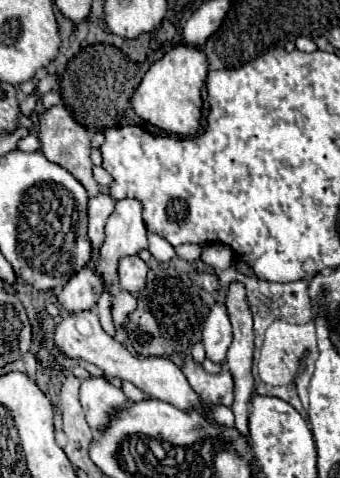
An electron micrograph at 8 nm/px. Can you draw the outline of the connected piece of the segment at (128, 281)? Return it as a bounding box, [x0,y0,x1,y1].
[117,256,149,294]

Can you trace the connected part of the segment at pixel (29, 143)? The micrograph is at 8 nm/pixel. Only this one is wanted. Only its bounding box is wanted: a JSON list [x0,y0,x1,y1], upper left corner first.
[17,132,39,152]

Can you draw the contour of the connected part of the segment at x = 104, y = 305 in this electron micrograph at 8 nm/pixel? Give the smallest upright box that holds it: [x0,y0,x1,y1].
[95,290,115,336]

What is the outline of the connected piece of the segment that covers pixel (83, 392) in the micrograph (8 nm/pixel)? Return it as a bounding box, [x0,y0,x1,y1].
[79,376,127,430]

